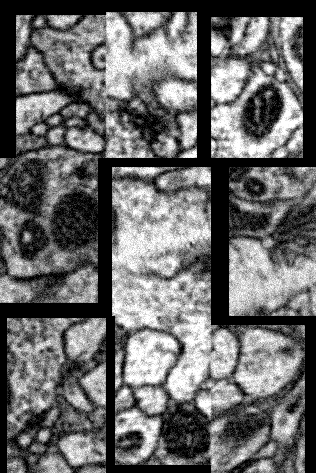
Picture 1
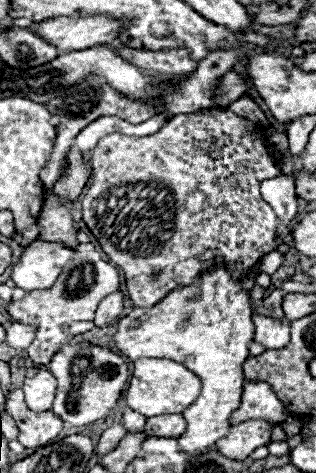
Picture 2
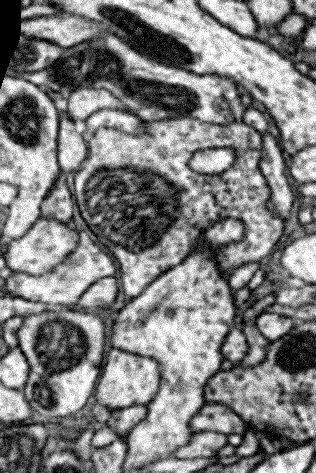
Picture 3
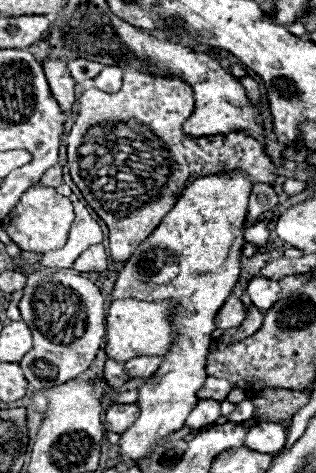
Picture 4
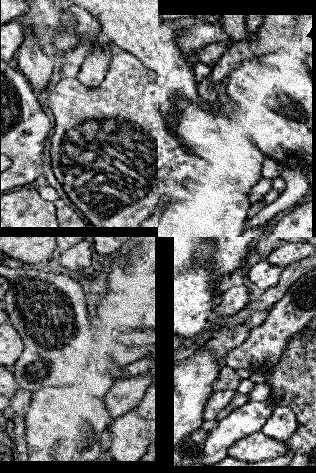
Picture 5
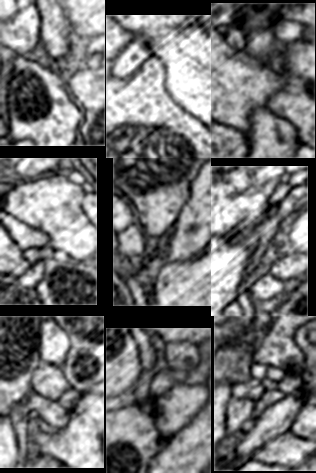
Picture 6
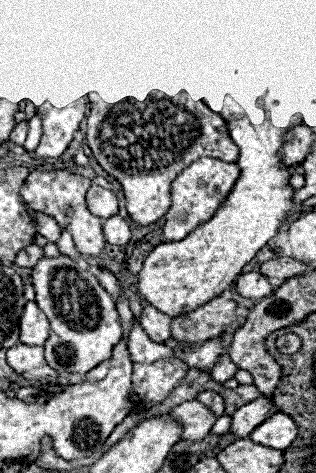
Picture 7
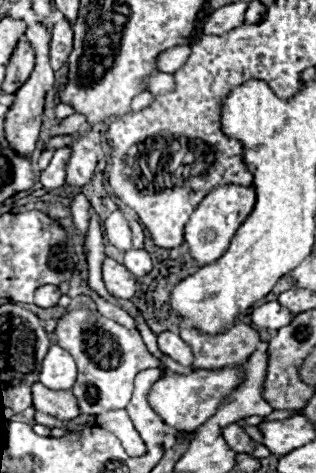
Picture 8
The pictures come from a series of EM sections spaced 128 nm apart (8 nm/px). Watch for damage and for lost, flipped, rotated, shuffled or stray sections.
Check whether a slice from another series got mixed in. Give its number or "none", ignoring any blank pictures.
none

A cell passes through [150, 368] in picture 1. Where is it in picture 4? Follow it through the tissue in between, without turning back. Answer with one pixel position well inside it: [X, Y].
[135, 329]

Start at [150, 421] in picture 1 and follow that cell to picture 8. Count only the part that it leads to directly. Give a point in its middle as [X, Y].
[185, 402]

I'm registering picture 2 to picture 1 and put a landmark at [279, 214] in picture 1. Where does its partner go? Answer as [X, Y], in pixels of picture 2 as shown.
[55, 75]

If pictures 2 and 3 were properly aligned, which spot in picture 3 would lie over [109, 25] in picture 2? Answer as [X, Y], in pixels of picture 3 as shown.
[127, 25]

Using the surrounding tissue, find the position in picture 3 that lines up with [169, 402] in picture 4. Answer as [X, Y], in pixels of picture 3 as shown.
[163, 437]

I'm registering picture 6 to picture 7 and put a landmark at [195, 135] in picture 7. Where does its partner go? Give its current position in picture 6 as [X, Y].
[195, 154]

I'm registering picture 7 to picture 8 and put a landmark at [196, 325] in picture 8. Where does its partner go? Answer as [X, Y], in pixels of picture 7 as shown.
[176, 291]

